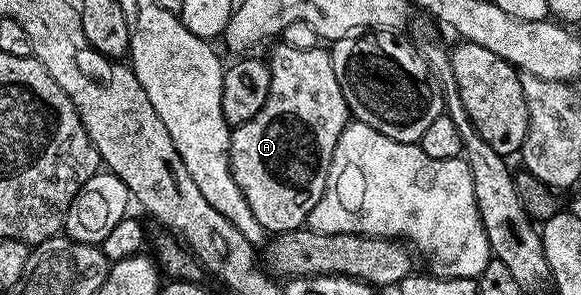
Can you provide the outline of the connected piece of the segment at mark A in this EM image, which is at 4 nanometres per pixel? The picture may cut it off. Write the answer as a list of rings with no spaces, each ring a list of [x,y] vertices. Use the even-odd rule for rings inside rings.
[[[279,41],[271,51],[269,66],[271,84],[265,105],[249,121],[234,128],[231,133],[231,174],[234,175],[253,217],[261,221],[264,232],[297,231],[312,218],[317,201],[327,188],[327,174],[333,157],[333,149],[347,128],[349,112],[341,93],[337,73],[333,73],[330,50],[317,45],[313,49],[293,49]]]

